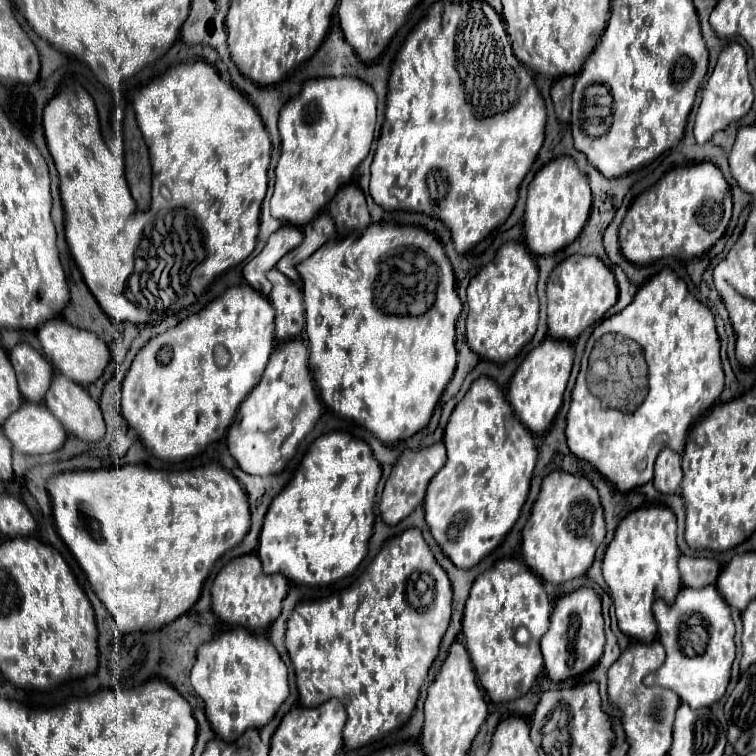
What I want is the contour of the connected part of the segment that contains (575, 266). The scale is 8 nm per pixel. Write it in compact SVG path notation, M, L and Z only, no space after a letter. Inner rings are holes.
M569 256L549 276L547 282L547 316L549 316L549 336L555 340L573 342L585 328L599 322L605 312L617 302L619 288L615 274L597 256Z

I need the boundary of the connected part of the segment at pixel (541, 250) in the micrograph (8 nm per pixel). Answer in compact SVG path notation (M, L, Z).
M559 156L545 164L529 184L525 206L525 242L535 256L549 256L571 244L583 230L591 210L591 190L587 178L579 172L577 164L569 156Z

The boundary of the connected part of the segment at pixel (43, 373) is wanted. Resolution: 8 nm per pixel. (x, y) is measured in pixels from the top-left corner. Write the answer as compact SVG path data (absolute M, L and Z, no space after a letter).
M17 344L9 350L9 360L15 368L23 398L27 402L43 402L53 376L51 364L29 344Z

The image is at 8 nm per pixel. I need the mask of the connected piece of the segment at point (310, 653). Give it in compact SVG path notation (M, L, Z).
M409 528L405 532L401 532L399 536L393 536L391 540L387 540L383 544L383 548L379 550L379 554L373 558L373 562L369 564L369 568L361 574L361 578L345 592L327 598L327 600L315 600L315 602L299 602L287 622L287 636L285 636L285 646L289 650L291 662L295 666L295 674L297 674L297 688L299 688L299 702L303 706L315 706L315 704L323 704L329 698L337 698L341 700L341 704L347 710L347 724L343 728L343 742L347 750L355 750L365 746L367 742L375 740L377 736L385 736L393 730L399 730L413 714L417 698L419 698L419 690L423 686L423 682L427 680L427 672L429 666L433 664L433 660L439 654L439 646L443 640L443 634L449 628L449 620L451 620L451 582L445 574L445 570L441 570L441 564L435 560L433 552L429 550L429 544L425 542L425 538L421 536L419 528Z

